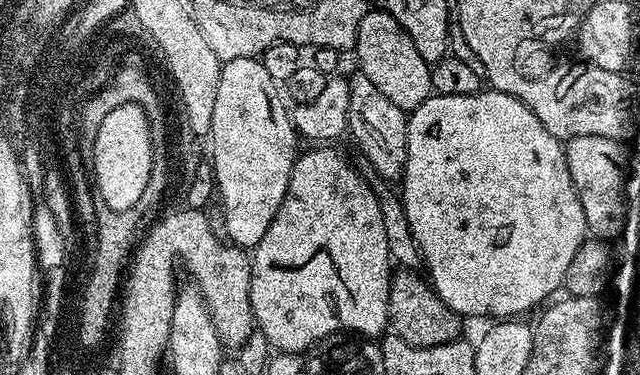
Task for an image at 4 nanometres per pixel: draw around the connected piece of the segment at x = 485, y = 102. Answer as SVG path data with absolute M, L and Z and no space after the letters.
M483 88L478 94L471 96L433 94L423 104L419 104L419 108L412 110L408 119L407 158L405 172L399 179L399 193L407 214L407 224L411 226L417 246L421 249L424 269L429 269L428 281L443 300L443 304L447 304L447 308L466 319L509 320L514 316L525 316L528 310L537 305L540 307L546 300L552 299L556 295L553 293L562 289L567 268L571 265L575 252L579 252L579 248L587 240L583 204L579 204L579 196L575 192L575 184L567 168L562 139L551 136L551 132L543 128L539 116L535 116L535 112L527 108L527 104L523 104L515 96L507 96L507 92L499 92L492 88Z

